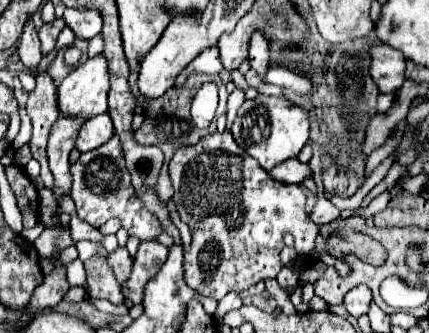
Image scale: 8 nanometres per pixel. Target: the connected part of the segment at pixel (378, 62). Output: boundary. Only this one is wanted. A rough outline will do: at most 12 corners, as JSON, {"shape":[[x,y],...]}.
{"shape":[[370,46],[370,76],[384,92],[404,82],[404,56]]}

